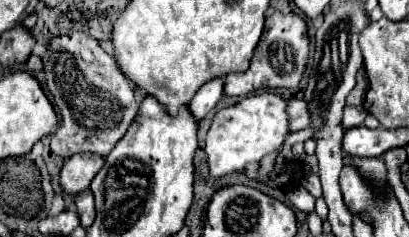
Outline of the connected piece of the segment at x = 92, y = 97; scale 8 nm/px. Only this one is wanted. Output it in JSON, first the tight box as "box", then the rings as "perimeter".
{"box":[41,32,139,158],"perimeter":[[[67,32],[51,36],[47,52],[41,56],[41,60],[47,90],[53,94],[55,108],[61,116],[59,126],[51,136],[51,150],[61,158],[69,158],[77,152],[107,156],[111,148],[125,136],[139,110],[133,88],[129,80],[117,70],[113,56],[109,56],[99,46],[99,42],[85,32]]]}

